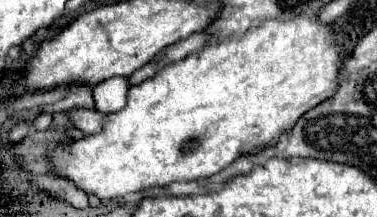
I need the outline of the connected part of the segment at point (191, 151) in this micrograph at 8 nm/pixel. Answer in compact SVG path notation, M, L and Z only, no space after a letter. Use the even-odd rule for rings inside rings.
M295 16L289 22L279 20L267 20L259 28L251 28L243 38L227 40L221 44L207 44L201 52L189 54L185 60L169 64L161 72L157 72L153 78L141 82L139 86L131 86L127 92L127 104L123 110L107 114L103 118L103 130L99 134L83 136L81 140L69 142L65 148L59 146L51 152L47 152L49 162L53 164L53 172L57 178L65 178L73 182L77 188L81 188L85 194L95 194L99 200L111 200L111 198L123 198L133 192L145 192L147 188L163 188L171 182L189 182L189 180L201 180L209 178L217 172L221 172L225 166L229 166L233 160L237 160L243 154L255 154L261 148L277 144L279 136L293 128L293 124L313 106L317 106L321 100L331 98L337 92L337 78L345 62L345 52L341 52L341 46L335 44L335 34L331 32L329 24L319 24L315 16Z

